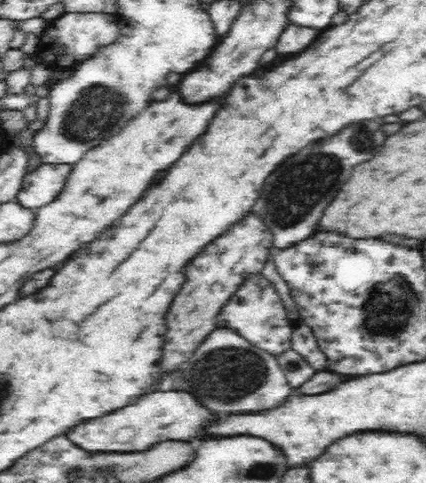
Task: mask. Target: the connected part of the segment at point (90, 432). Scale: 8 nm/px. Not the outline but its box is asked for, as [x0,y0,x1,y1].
[68,391,214,453]

